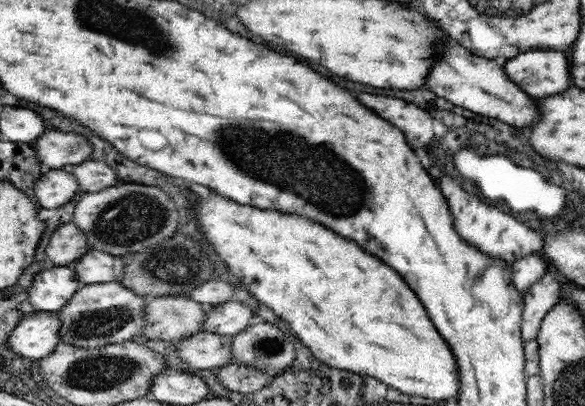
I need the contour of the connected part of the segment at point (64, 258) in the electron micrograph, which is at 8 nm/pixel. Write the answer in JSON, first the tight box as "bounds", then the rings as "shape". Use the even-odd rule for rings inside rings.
{"bounds":[47,223,90,266],"shape":[[[74,223],[62,224],[48,243],[47,261],[54,261],[54,266],[72,265],[90,249],[84,232]]]}

